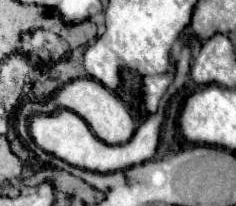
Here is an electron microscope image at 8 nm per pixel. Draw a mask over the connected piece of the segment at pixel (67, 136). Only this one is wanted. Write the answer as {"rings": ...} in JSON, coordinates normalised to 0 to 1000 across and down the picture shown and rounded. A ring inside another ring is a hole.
{"rings":[[[780,218],[754,248],[754,267],[746,267],[746,374],[737,374],[737,403],[720,413],[712,451],[682,481],[661,549],[627,558],[627,578],[576,626],[576,646],[559,655],[559,675],[542,694],[525,694],[525,704],[458,704],[458,694],[441,694],[381,636],[381,617],[364,607],[356,578],[339,578],[322,549],[305,549],[288,529],[246,529],[246,539],[229,539],[212,558],[144,558],[127,578],[127,655],[136,655],[144,694],[178,733],[195,733],[195,743],[212,743],[212,752],[297,791],[297,801],[322,801],[322,811],[347,811],[347,820],[381,820],[381,830],[424,830],[424,840],[542,820],[559,801],[593,801],[593,791],[644,772],[678,694],[682,626],[703,573],[716,481],[754,432],[771,432],[771,413],[788,403],[797,345],[805,345],[805,286],[814,286],[805,228]]]}

